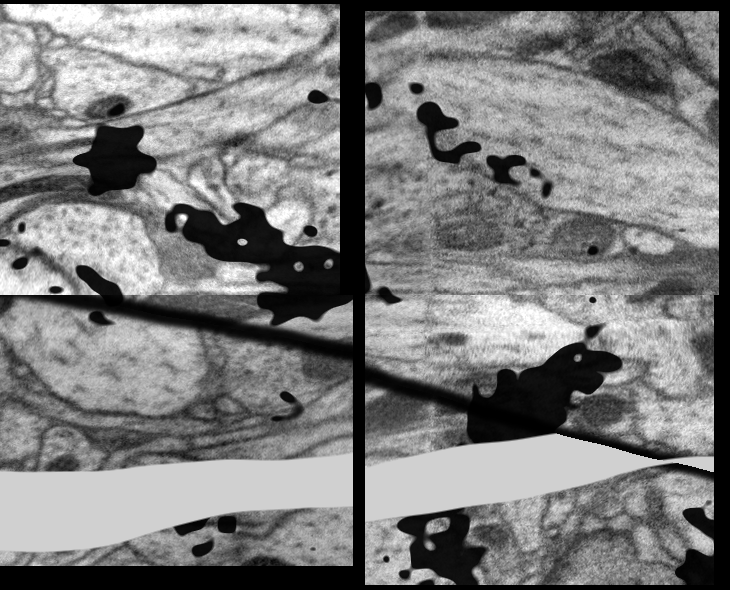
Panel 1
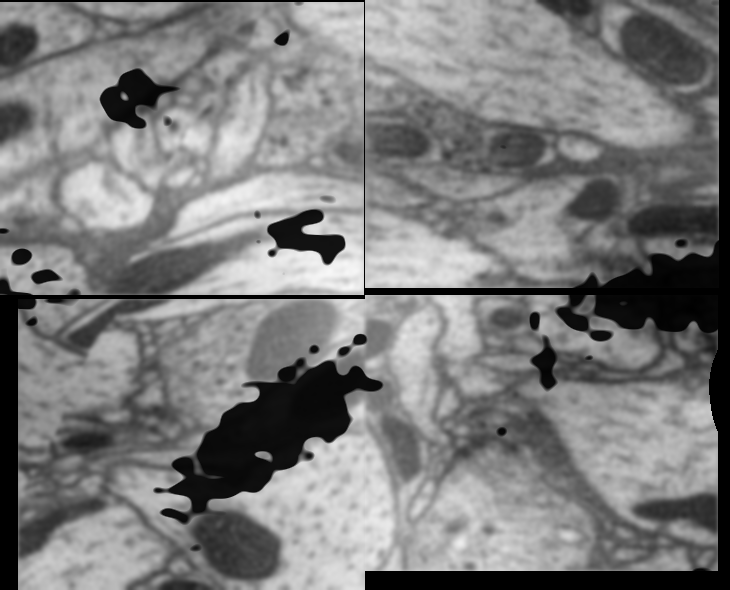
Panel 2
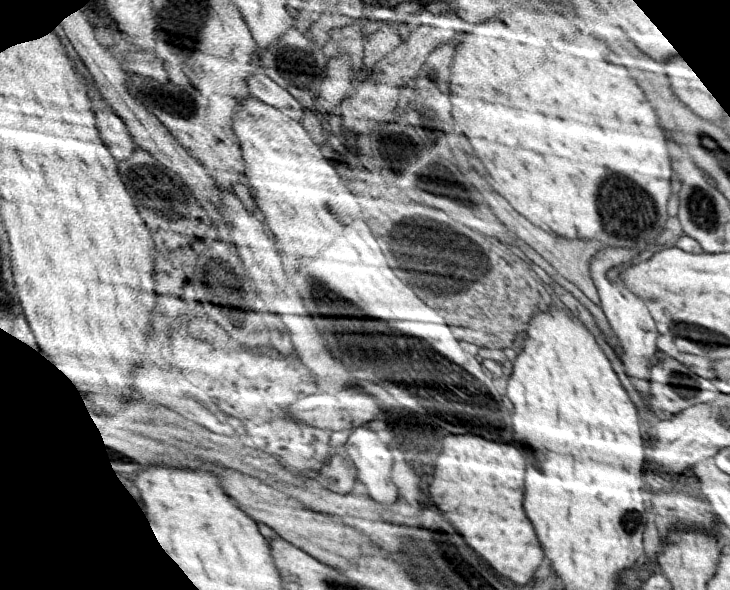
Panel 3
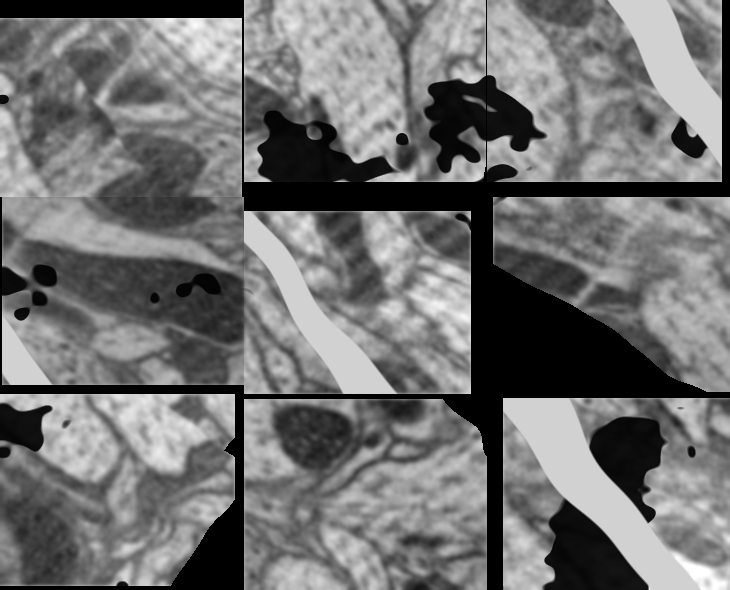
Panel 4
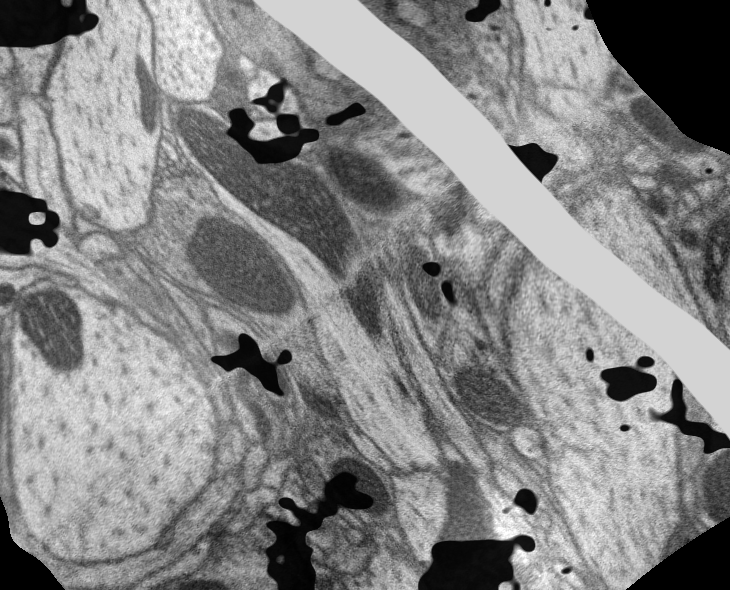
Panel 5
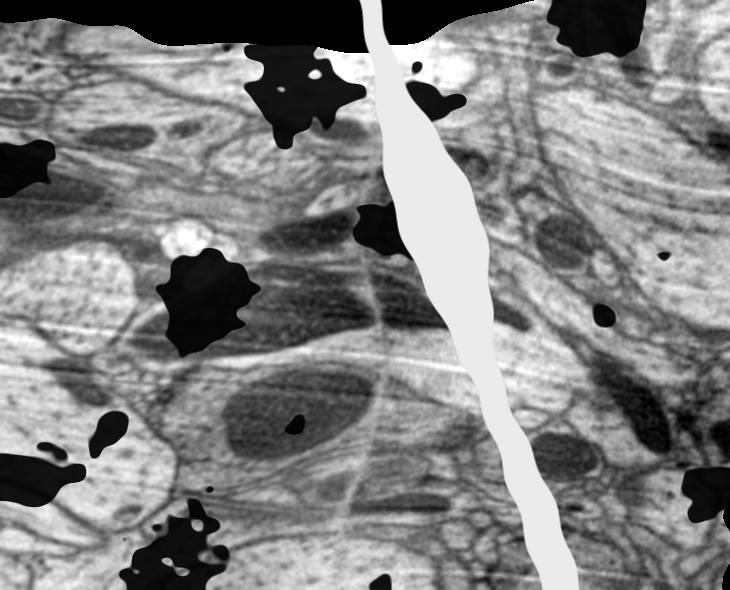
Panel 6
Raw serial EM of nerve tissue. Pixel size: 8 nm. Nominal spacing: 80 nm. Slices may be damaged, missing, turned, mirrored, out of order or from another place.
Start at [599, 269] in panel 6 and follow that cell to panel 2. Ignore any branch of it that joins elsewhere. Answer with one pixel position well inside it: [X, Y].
[577, 149]

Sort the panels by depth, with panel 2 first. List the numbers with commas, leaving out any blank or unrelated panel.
2, 1, 3, 4, 5, 6

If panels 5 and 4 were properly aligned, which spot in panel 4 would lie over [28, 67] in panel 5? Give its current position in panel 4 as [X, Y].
[426, 73]

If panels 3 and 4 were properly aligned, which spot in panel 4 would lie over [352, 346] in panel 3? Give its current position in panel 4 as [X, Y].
[105, 288]

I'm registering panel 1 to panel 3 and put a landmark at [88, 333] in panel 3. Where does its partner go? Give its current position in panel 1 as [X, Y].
[519, 109]

